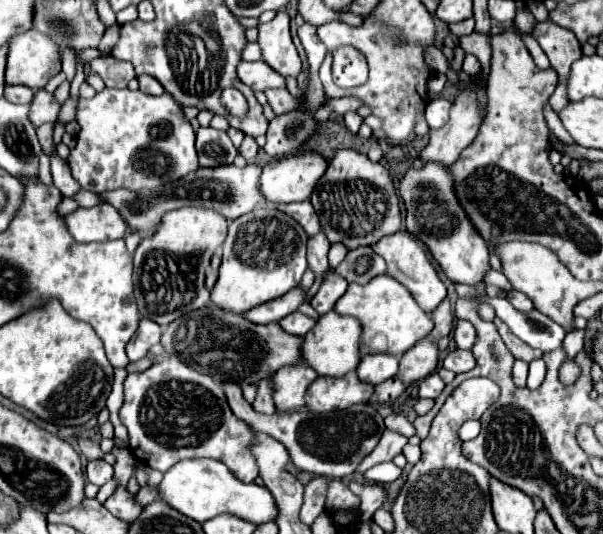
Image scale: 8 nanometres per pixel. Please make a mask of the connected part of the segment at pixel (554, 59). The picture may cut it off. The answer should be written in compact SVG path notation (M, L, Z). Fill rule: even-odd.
M550 20L536 22L532 36L540 44L540 48L546 52L552 68L558 72L558 78L560 78L560 82L550 98L550 106L558 114L560 108L568 106L568 102L570 102L568 94L566 94L568 72L570 72L570 66L578 58L582 58L582 48L580 48L580 42L576 40L572 30L560 28L558 24L554 24Z

